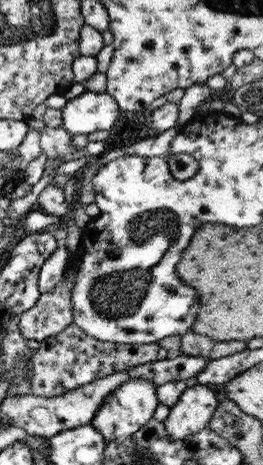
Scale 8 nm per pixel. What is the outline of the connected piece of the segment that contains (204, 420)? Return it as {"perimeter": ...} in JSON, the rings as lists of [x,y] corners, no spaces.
{"perimeter":[[[197,384],[195,387],[187,387],[164,420],[168,436],[172,440],[181,440],[184,436],[208,428],[220,400],[214,386]]]}

